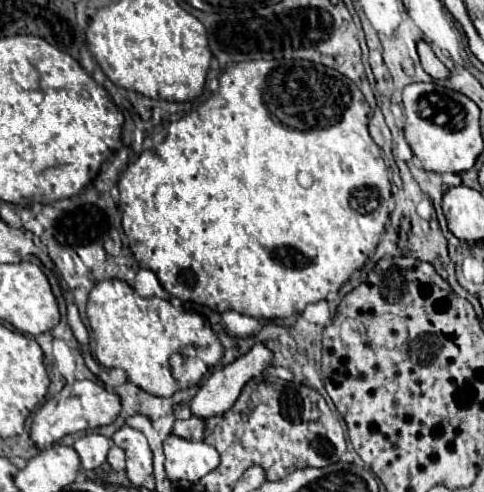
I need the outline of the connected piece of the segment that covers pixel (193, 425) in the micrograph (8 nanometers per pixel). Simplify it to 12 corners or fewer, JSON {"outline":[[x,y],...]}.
{"outline":[[176,420],[172,434],[186,440],[206,438],[206,420]]}

